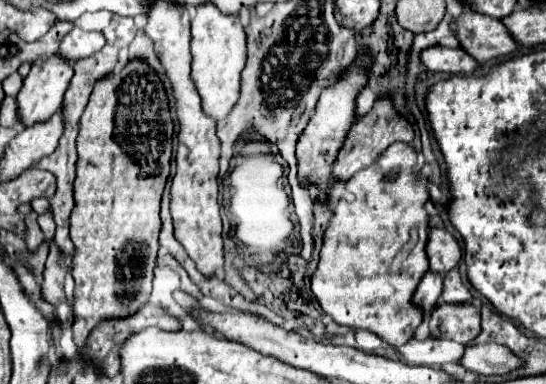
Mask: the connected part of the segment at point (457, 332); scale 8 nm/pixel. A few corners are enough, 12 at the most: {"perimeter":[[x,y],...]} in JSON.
{"perimeter":[[438,303],[432,337],[468,345],[480,333],[472,303]]}

